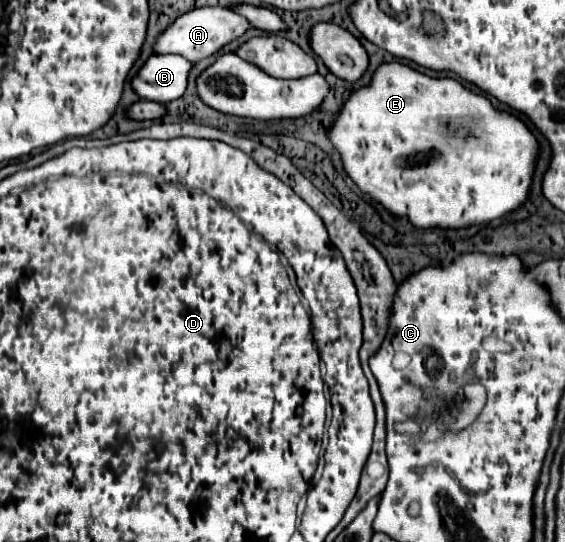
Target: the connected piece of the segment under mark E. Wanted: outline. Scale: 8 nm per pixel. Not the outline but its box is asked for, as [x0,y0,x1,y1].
[327,63,539,229]

